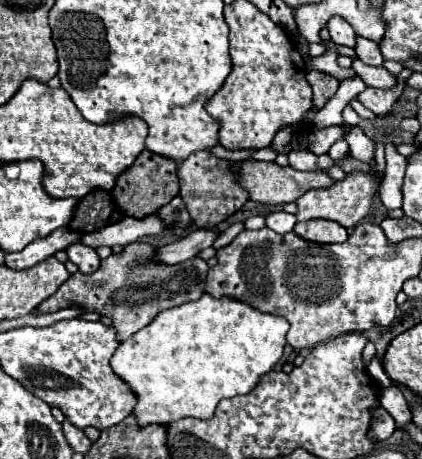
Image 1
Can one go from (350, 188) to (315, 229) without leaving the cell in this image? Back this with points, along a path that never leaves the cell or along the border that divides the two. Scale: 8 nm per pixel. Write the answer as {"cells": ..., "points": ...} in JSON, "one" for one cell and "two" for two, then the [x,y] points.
{"cells":"two","points":[[297,223],[321,219],[331,220],[332,222],[338,223],[340,226],[343,226],[347,229]]}

